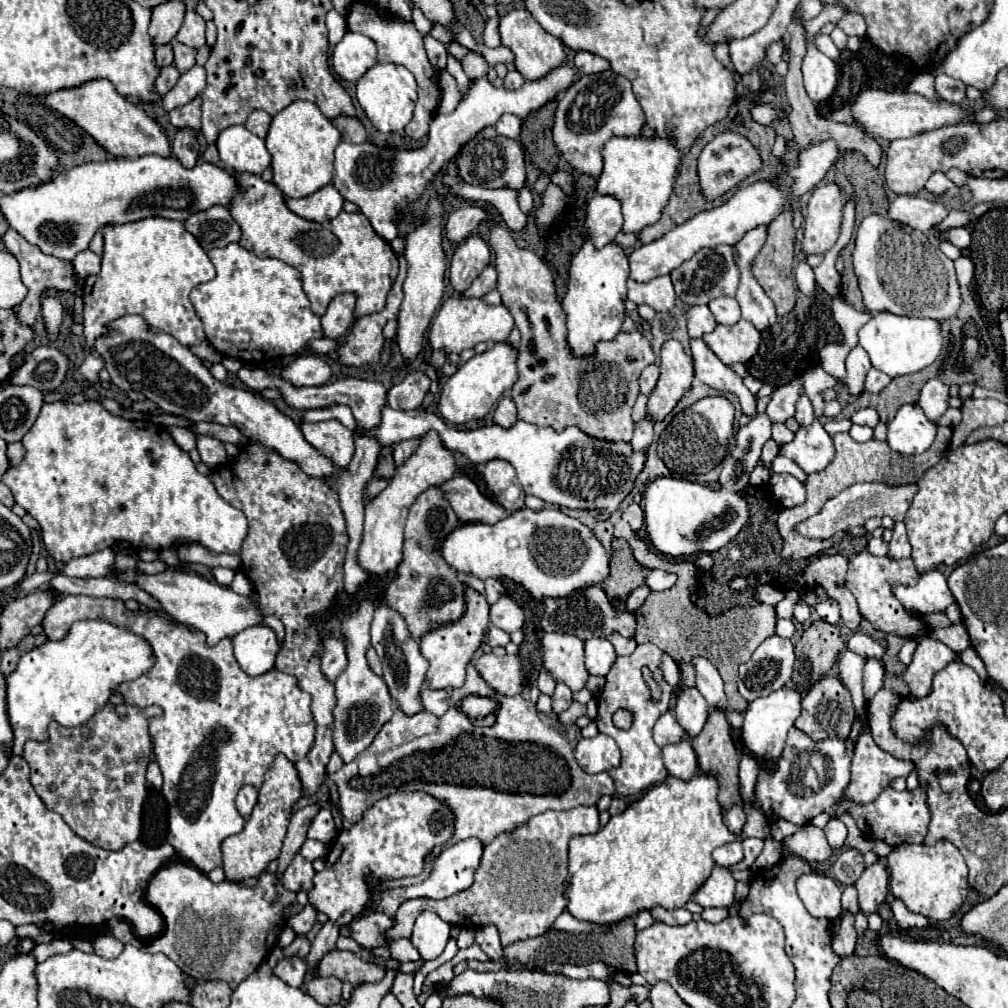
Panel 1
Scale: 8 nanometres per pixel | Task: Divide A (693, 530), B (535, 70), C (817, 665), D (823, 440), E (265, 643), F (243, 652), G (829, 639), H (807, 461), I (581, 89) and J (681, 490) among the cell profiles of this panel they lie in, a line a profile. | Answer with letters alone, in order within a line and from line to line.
A J
B
C G
D H
E F
I

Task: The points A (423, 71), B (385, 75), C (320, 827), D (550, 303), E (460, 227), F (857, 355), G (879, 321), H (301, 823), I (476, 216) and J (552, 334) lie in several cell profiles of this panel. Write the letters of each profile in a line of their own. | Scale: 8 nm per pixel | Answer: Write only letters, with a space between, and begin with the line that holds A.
A
B
C
D J
E I
F
G
H

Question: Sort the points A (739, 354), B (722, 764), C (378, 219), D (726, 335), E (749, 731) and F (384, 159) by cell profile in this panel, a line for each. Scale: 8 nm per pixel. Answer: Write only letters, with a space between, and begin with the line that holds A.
A D
B
C F
E

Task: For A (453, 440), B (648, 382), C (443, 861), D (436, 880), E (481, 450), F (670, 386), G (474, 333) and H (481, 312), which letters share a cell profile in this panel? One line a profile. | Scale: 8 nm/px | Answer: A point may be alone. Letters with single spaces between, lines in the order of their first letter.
A E
B
C D
F
G H

